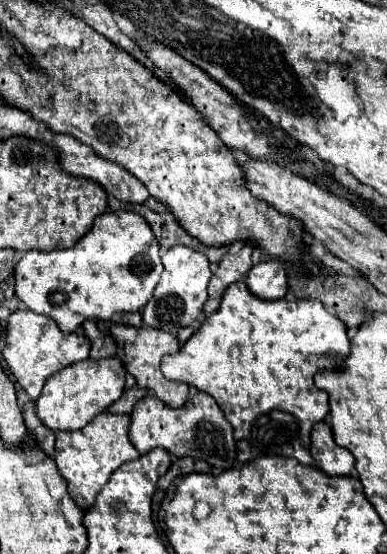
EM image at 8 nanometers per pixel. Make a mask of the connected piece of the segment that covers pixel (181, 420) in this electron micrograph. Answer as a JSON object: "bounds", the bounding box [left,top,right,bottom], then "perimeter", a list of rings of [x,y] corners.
{"bounds":[128,395,236,469],"perimeter":[[[146,395],[136,403],[130,415],[128,437],[140,455],[160,447],[176,457],[188,455],[194,459],[202,459],[216,469],[230,469],[236,457],[236,441],[232,437],[232,425],[226,421],[222,409],[210,395],[204,395],[202,403],[188,401],[182,409],[172,409],[164,405],[158,397]]]}

